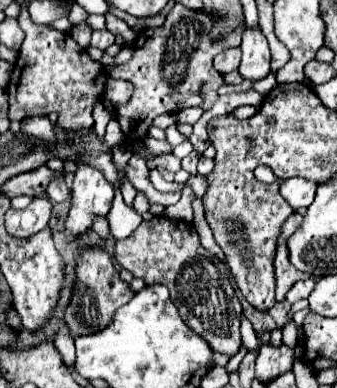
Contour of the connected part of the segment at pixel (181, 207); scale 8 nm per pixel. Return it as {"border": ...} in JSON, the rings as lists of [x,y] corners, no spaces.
{"border":[[[184,185],[182,189],[182,199],[176,203],[176,205],[170,205],[164,209],[164,215],[166,217],[176,217],[176,219],[182,219],[186,223],[192,223],[194,215],[192,215],[192,201],[196,199],[194,191],[190,185]]]}

